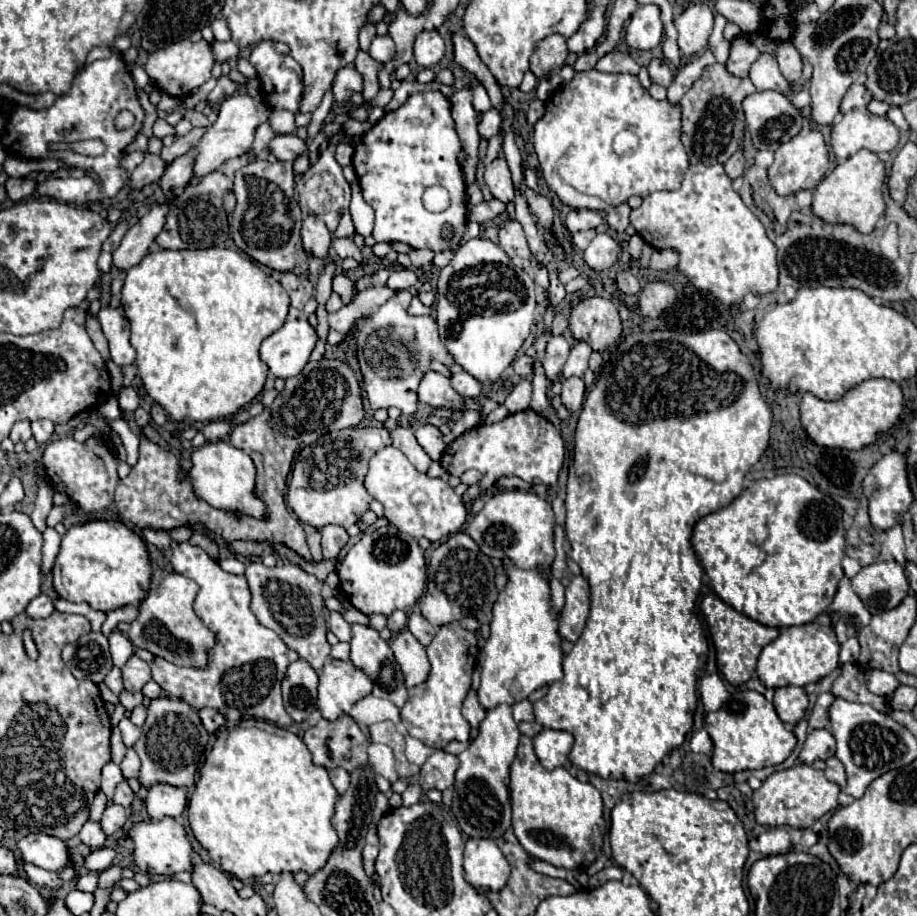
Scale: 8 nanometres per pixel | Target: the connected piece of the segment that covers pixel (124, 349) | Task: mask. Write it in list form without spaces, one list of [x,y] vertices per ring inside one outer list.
[[[101,307],[97,313],[101,329],[109,341],[111,361],[119,367],[135,363],[135,349],[129,343],[129,321],[113,307]]]

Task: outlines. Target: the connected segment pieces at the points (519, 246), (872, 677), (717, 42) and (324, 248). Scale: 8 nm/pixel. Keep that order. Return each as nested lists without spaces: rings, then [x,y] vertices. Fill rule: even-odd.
[[[507,221],[501,227],[499,245],[509,257],[521,257],[521,259],[529,259],[531,257],[531,251],[529,251],[527,241],[525,241],[523,227],[519,225],[519,221]]]
[[[877,669],[867,673],[867,689],[875,695],[881,695],[881,697],[889,699],[897,687],[899,687],[899,681],[895,679],[893,673],[877,671]]]
[[[715,13],[715,27],[713,27],[713,33],[709,37],[709,47],[715,51],[715,59],[719,63],[725,63],[727,57],[729,57],[729,41],[723,37],[723,29],[725,29],[725,23],[727,19],[719,13]]]
[[[309,215],[303,221],[301,239],[303,239],[303,249],[311,251],[319,259],[325,259],[327,257],[329,247],[331,247],[331,233],[327,231],[325,223],[321,223],[321,219]]]

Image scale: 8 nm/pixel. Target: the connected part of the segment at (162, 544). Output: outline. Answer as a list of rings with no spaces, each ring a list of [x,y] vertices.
[[[143,529],[143,537],[145,537],[147,543],[155,545],[161,551],[169,549],[169,545],[171,545],[171,539],[169,539],[167,531],[149,531],[149,529]]]

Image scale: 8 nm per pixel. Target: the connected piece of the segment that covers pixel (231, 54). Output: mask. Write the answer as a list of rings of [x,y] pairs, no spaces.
[[[231,40],[227,42],[213,42],[212,53],[216,62],[222,63],[231,58],[237,58],[239,52],[239,47]]]

